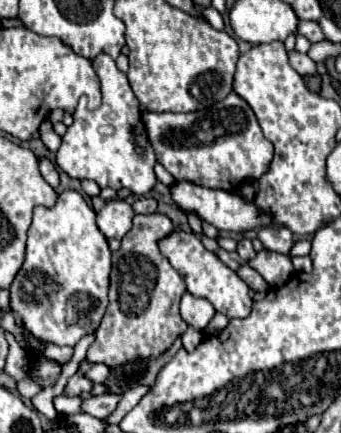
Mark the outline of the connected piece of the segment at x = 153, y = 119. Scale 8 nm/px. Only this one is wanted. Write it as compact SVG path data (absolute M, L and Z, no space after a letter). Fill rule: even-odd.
M229 93L223 101L215 103L209 109L195 111L195 113L141 113L141 123L147 129L147 139L153 145L157 161L175 177L175 179L189 179L203 187L211 189L223 189L223 191L239 191L239 187L247 179L259 179L267 165L271 163L273 145L267 141L259 129L259 123L255 119L255 113L251 113L251 107L237 95Z

